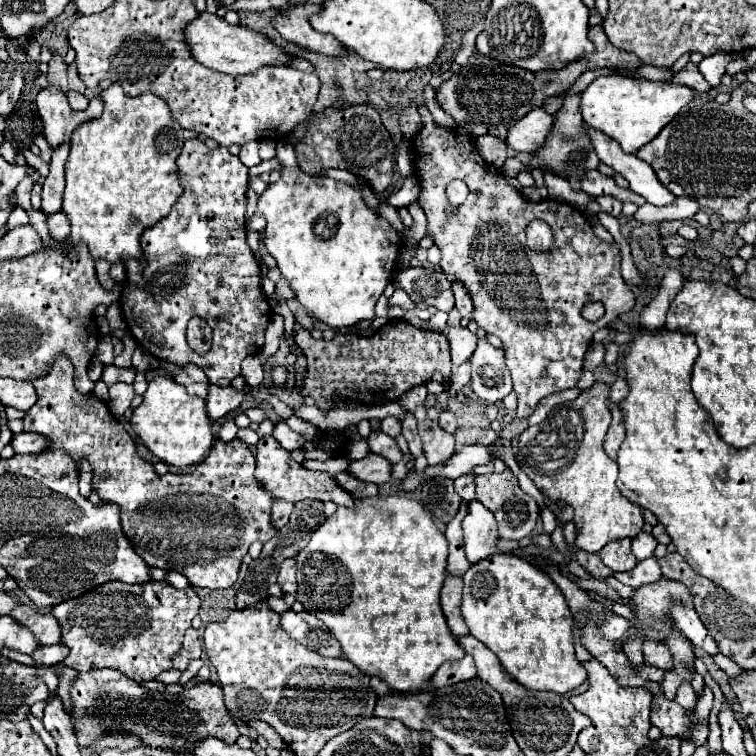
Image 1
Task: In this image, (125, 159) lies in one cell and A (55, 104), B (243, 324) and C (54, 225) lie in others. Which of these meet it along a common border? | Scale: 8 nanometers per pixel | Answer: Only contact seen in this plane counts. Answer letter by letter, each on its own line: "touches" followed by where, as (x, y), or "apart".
A: touches (90, 118)
B: touches (173, 203)
C: touches (69, 221)

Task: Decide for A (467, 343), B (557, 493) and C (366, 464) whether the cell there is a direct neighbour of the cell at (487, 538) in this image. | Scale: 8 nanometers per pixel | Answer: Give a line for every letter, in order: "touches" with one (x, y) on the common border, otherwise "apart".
A: apart
B: apart
C: apart

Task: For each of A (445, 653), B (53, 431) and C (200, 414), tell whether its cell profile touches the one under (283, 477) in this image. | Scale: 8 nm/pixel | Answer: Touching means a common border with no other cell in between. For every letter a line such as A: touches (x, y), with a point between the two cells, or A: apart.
A: touches (346, 506)
B: touches (259, 483)
C: apart

